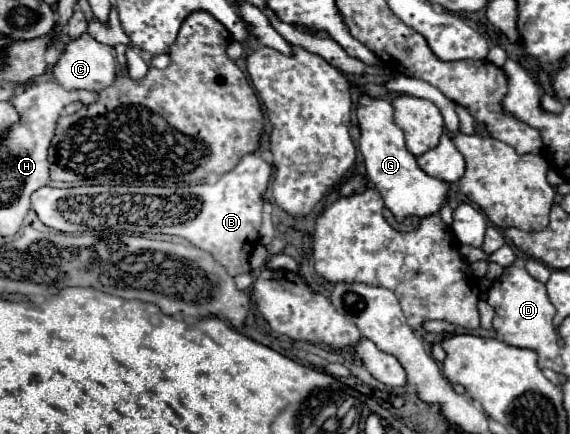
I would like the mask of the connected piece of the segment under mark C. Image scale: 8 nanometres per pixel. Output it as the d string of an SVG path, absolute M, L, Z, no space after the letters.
M83 34L77 40L71 40L63 52L63 56L59 58L59 62L53 68L55 80L65 88L65 90L89 90L89 92L101 92L103 88L111 86L115 82L115 70L117 70L117 62L115 62L115 52L111 46L97 42L93 36Z

